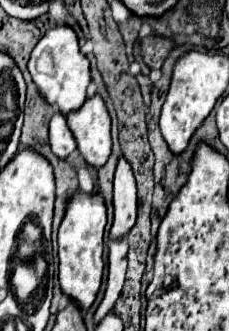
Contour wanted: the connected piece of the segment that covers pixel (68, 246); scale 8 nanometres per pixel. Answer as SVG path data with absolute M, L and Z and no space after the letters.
M75 194L75 202L67 206L67 214L59 226L59 286L61 292L87 312L95 302L103 276L103 230L107 224L101 194Z

